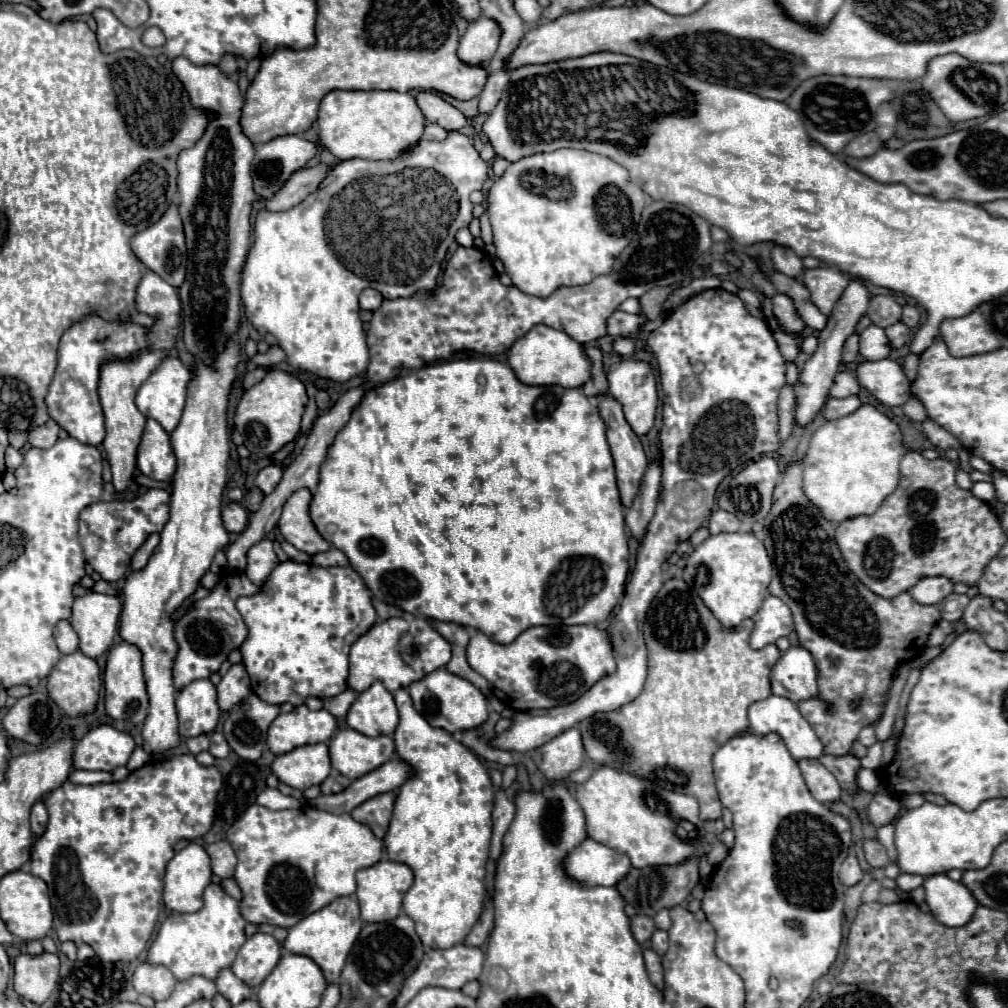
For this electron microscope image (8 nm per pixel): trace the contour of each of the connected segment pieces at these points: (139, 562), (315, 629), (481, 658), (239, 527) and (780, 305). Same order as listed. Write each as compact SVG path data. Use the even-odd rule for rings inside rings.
M149 536L149 540L143 544L133 555L131 559L131 567L134 571L140 570L145 567L149 558L154 552L154 549L157 546L151 546L153 544L153 540L151 540L151 536Z
M285 560L285 562L279 562L274 568L270 576L265 580L265 584L259 588L257 594L253 596L245 596L245 598L239 598L237 602L237 610L247 626L247 638L245 642L241 644L241 654L243 654L243 664L247 666L247 672L249 672L249 678L251 678L251 690L263 698L265 702L271 702L271 704L283 704L283 702L291 702L295 706L301 706L305 702L305 698L309 696L317 696L317 698L331 698L331 696L337 696L341 694L345 688L347 688L347 656L349 656L349 648L351 644L363 636L375 622L377 622L377 614L375 614L375 608L373 608L373 602L371 602L371 592L369 588L365 586L365 582L361 580L361 576L351 568L351 566L331 566L331 568L321 568L321 566L313 566L313 564L299 564L299 562L293 562L293 560Z
M593 624L533 626L507 646L491 642L483 632L477 632L469 640L467 662L491 684L491 692L513 710L555 708L575 702L597 680L617 668L607 634Z
M229 502L223 508L223 524L225 524L227 532L243 532L247 526L247 520L249 520L249 514L241 504Z
M779 292L779 294L775 294L771 298L771 302L773 302L773 312L775 312L775 316L777 316L777 320L779 320L779 324L781 324L781 328L785 332L799 334L805 328L805 322L797 314L795 304L793 304L793 300L787 294Z

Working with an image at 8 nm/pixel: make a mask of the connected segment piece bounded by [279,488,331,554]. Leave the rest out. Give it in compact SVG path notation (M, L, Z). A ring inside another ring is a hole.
M307 488L295 490L283 506L279 532L295 548L307 554L317 554L317 552L329 550L331 544L313 526L309 518L309 504L311 504L311 492Z

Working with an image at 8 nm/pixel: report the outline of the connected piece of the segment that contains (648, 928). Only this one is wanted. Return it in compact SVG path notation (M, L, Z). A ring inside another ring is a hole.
M639 914L633 916L633 918L631 918L631 932L633 932L633 936L635 936L635 940L637 940L639 944L649 942L651 934L655 932L653 918L649 918L649 916L639 916Z

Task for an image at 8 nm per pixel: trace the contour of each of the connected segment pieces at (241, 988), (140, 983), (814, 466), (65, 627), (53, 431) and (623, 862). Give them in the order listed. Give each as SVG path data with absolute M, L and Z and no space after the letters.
M229 968L219 972L215 984L217 984L219 994L223 994L233 1006L243 1002L243 1000L247 1000L251 996L251 988L243 980L239 980Z
M139 964L133 974L133 986L139 994L151 996L153 1000L167 1000L175 988L177 980L165 966L153 966L153 964Z
M863 404L853 414L827 420L811 438L807 456L803 458L803 492L811 504L815 504L825 520L843 522L861 514L873 514L879 504L899 484L899 462L905 454L903 434L899 426L871 404Z
M69 620L57 622L55 628L53 628L53 636L55 636L57 648L61 650L61 654L71 654L71 652L75 652L77 646L79 646L79 638L77 638L73 626L69 624Z
M49 420L43 426L31 430L29 444L35 448L51 448L57 442L57 434L59 434L59 426L53 420Z
M587 838L567 856L565 870L587 886L615 886L631 870L631 860L627 854Z

